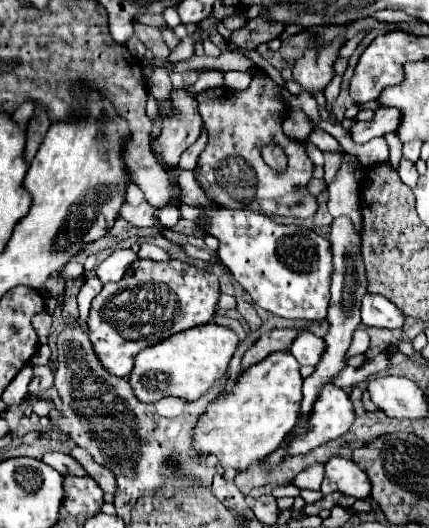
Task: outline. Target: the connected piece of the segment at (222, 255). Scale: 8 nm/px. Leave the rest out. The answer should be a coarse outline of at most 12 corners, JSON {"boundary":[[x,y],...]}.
{"boundary":[[201,210],[267,312],[323,321],[331,246],[249,210]]}

